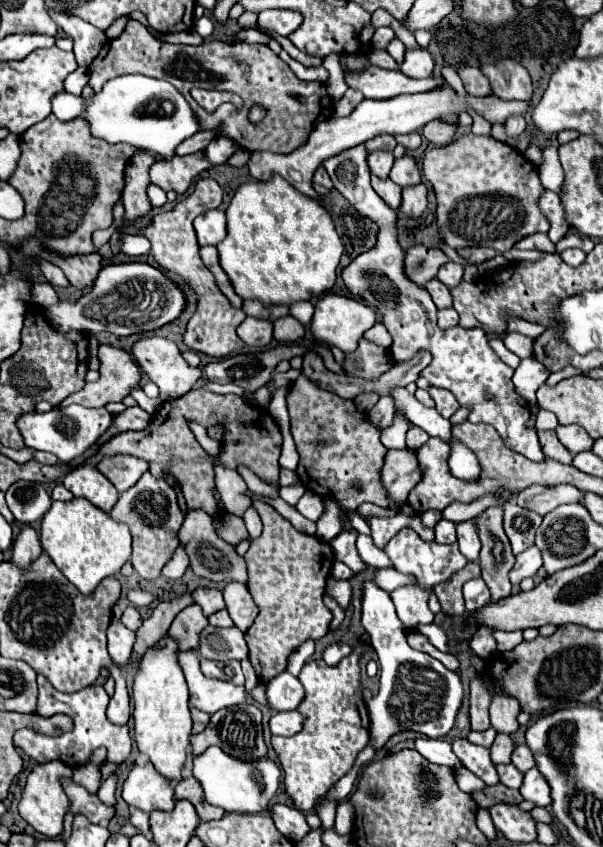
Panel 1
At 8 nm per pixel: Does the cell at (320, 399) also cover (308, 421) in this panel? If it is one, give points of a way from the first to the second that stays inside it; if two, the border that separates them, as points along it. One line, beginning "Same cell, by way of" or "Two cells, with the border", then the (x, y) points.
Same cell, by way of (316, 412)

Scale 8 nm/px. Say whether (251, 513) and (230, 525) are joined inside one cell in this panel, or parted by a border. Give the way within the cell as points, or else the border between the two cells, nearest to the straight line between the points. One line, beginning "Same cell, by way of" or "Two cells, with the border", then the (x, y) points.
Two cells, with the border (240, 517), (243, 519), (243, 522), (247, 527), (250, 539)

